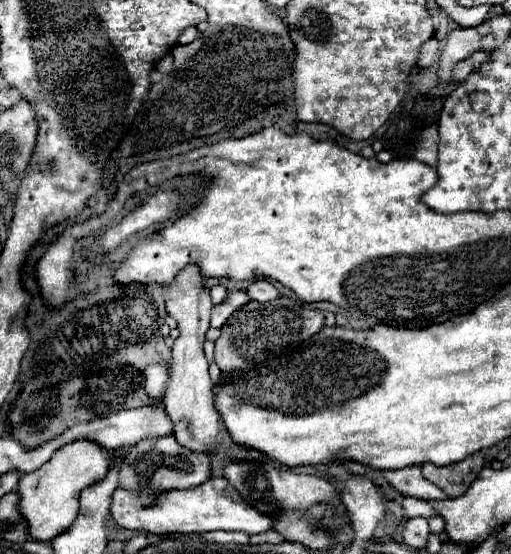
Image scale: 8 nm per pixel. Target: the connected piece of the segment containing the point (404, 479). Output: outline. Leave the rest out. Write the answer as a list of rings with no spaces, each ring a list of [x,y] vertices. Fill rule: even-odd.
[[[408,466],[408,468],[400,468],[396,472],[384,470],[382,478],[404,496],[412,496],[412,498],[420,498],[420,500],[424,500],[424,498],[426,500],[444,500],[446,498],[440,488],[436,488],[432,482],[424,480],[420,466]]]

